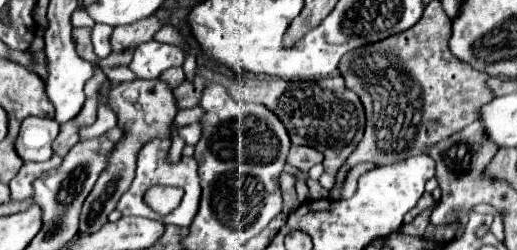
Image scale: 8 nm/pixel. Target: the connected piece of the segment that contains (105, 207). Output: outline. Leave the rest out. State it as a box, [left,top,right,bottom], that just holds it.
[79,78,177,234]

